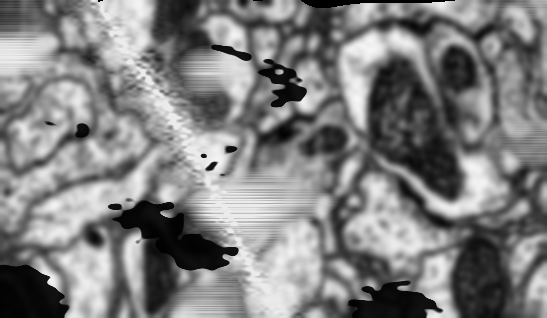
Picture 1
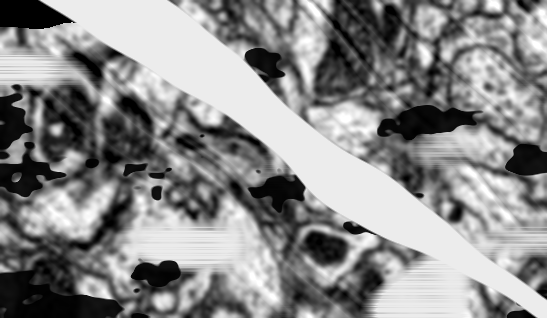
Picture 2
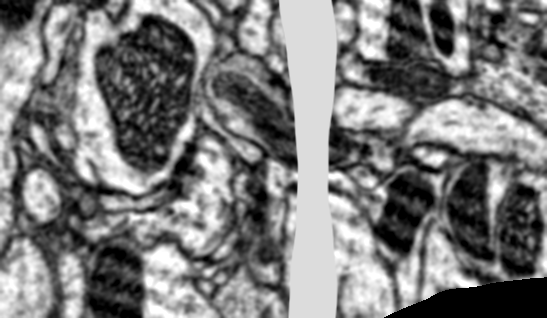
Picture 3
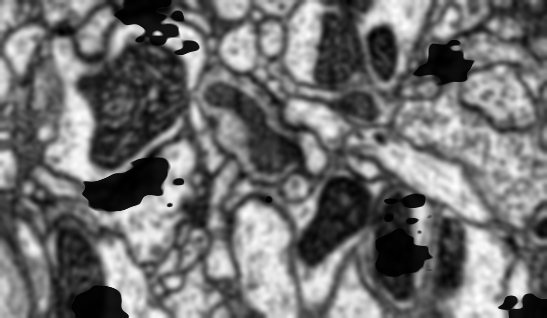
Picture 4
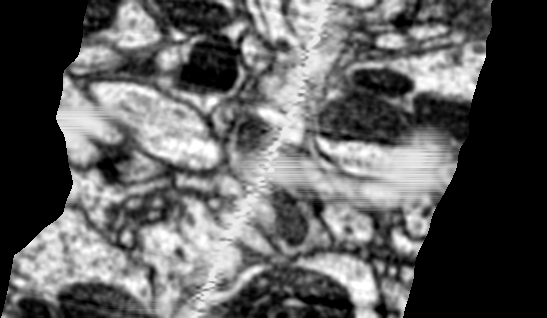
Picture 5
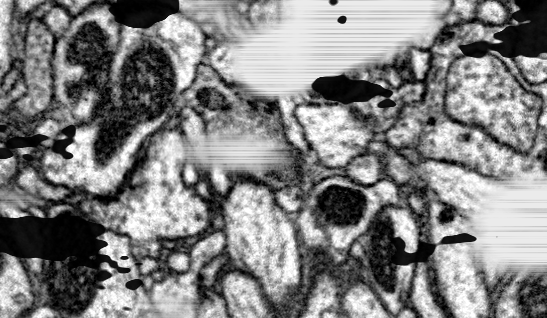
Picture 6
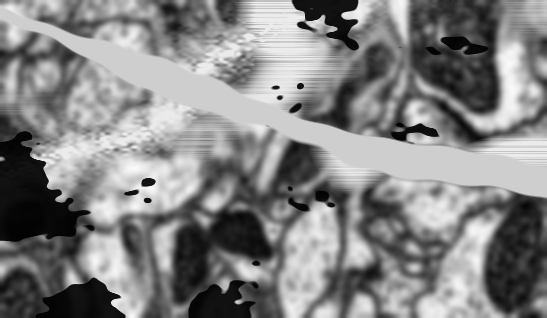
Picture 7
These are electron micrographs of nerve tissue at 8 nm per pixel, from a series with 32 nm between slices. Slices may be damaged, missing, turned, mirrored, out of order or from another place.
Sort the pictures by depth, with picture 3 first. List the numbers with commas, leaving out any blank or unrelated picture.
3, 4, 7, 5, 1, 6, 2

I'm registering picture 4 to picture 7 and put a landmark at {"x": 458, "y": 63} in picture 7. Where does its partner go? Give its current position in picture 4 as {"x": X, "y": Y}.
{"x": 134, "y": 118}

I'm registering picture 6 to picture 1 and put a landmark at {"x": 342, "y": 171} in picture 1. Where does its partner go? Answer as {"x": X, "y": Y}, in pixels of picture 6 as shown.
{"x": 201, "y": 132}

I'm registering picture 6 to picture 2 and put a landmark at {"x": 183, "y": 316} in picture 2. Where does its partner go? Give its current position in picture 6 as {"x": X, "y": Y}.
{"x": 195, "y": 275}

